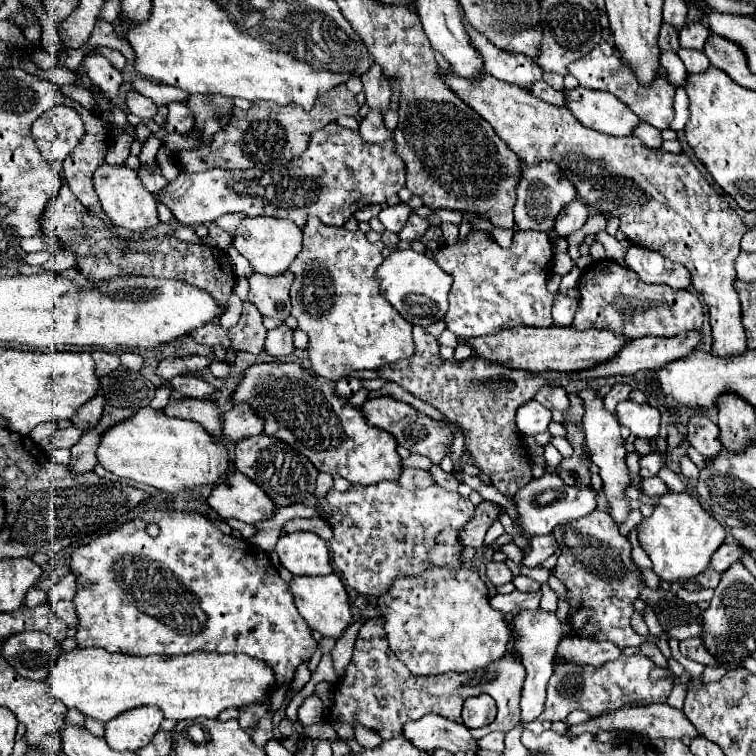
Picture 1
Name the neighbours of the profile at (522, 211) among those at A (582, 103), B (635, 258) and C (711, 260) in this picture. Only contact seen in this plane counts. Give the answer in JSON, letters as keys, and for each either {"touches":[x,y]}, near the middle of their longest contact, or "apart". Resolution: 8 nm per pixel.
{"A":"apart","B":"apart","C":{"touches":[559,170]}}

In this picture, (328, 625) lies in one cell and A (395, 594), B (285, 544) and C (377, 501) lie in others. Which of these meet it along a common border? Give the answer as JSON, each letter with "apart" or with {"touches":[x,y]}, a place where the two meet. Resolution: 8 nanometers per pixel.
{"A":"apart","B":{"touches":[313,575]},"C":{"touches":[341,577]}}

